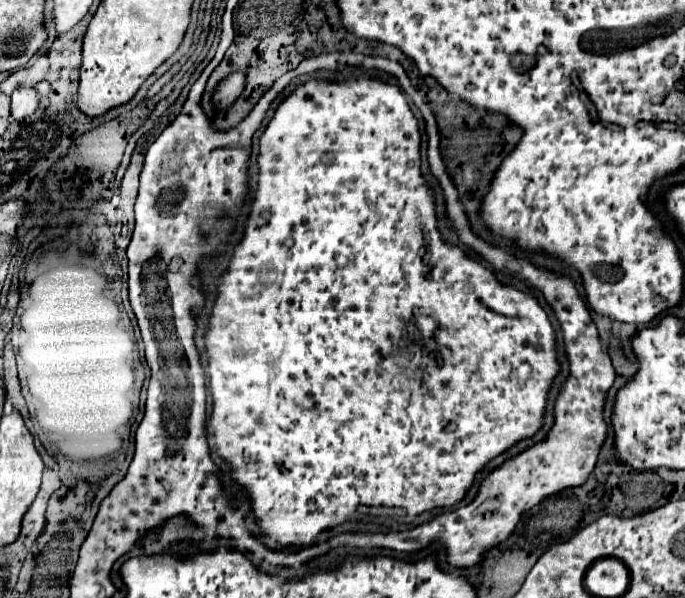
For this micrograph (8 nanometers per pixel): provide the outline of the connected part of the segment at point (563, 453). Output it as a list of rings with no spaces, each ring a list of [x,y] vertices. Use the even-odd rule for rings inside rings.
[[[519,260],[519,268],[515,268],[517,274],[521,274],[521,278],[529,278],[529,284],[533,288],[537,288],[543,296],[545,296],[545,302],[551,306],[553,314],[557,316],[559,324],[561,324],[561,332],[563,332],[563,346],[565,346],[565,352],[567,352],[567,362],[569,362],[569,376],[567,380],[561,384],[559,388],[559,394],[557,394],[557,400],[555,400],[555,406],[553,406],[553,414],[555,414],[555,422],[551,426],[551,430],[547,432],[545,440],[533,444],[531,448],[519,452],[517,456],[511,456],[509,460],[505,460],[501,466],[497,466],[493,472],[489,472],[483,480],[481,480],[481,486],[479,486],[479,492],[475,496],[473,502],[461,506],[461,508],[455,508],[451,512],[443,512],[443,514],[437,514],[433,516],[431,520],[427,522],[421,522],[419,526],[411,528],[411,530],[405,530],[405,532],[377,532],[377,534],[361,534],[361,532],[339,532],[335,536],[333,542],[337,542],[339,546],[341,544],[349,544],[349,546],[367,546],[367,548],[391,548],[391,550],[399,550],[399,552],[415,552],[415,550],[421,550],[425,546],[429,546],[431,542],[439,540],[445,548],[447,548],[447,558],[453,566],[473,566],[477,564],[481,558],[483,558],[483,552],[489,550],[491,546],[499,544],[501,540],[505,540],[517,526],[519,518],[523,512],[531,510],[535,504],[539,504],[543,498],[551,496],[551,494],[557,494],[565,488],[571,488],[571,486],[579,486],[587,480],[589,472],[593,470],[595,462],[597,462],[597,454],[599,454],[599,448],[607,436],[607,422],[603,420],[603,400],[605,400],[605,392],[611,388],[613,380],[615,380],[615,370],[611,366],[611,360],[609,356],[603,352],[601,344],[599,344],[599,332],[595,328],[595,324],[591,322],[591,314],[585,306],[585,302],[579,298],[573,282],[569,278],[559,278],[555,274],[547,274],[545,270],[525,262],[525,260]],[[487,498],[497,498],[501,502],[501,506],[497,508],[497,512],[485,512],[485,514],[479,514],[479,504]]]

